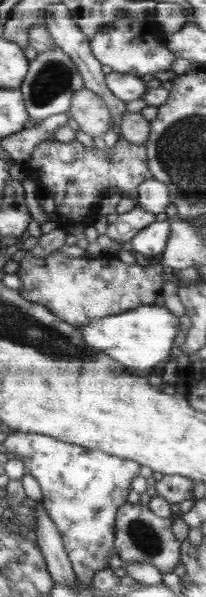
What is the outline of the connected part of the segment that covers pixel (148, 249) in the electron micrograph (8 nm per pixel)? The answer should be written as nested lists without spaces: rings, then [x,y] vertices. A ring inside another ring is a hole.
[[[169,220],[154,221],[141,229],[130,241],[131,247],[145,257],[155,257],[164,252],[170,237]]]

